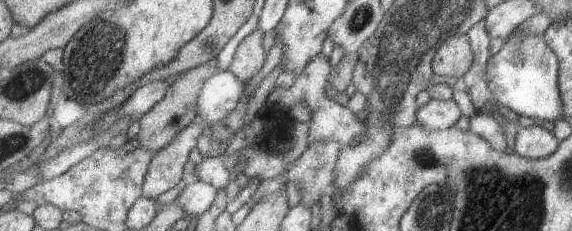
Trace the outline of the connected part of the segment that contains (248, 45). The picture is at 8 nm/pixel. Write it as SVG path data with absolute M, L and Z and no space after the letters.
M255 28L238 44L227 70L241 82L246 83L262 67L267 52L262 48L262 30Z

